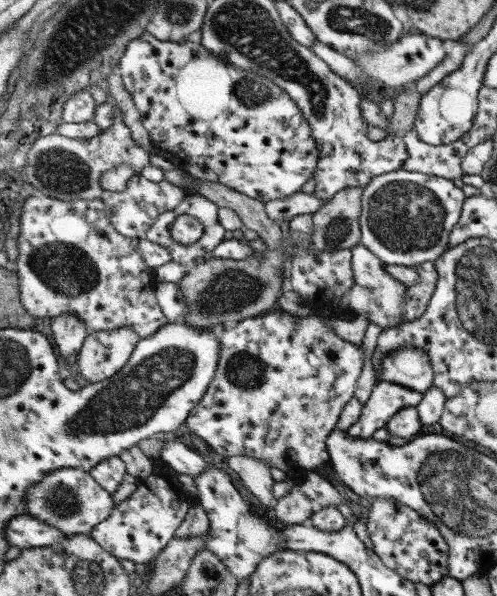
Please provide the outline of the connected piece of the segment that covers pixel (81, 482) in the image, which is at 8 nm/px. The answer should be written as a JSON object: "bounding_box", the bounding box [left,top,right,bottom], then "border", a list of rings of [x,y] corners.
{"bounding_box":[27,468,117,535],"border":[[[62,468],[46,474],[45,478],[42,483],[38,483],[38,487],[30,489],[27,513],[68,535],[91,534],[99,523],[110,517],[117,505],[113,494],[97,483],[91,472],[80,468]]]}

